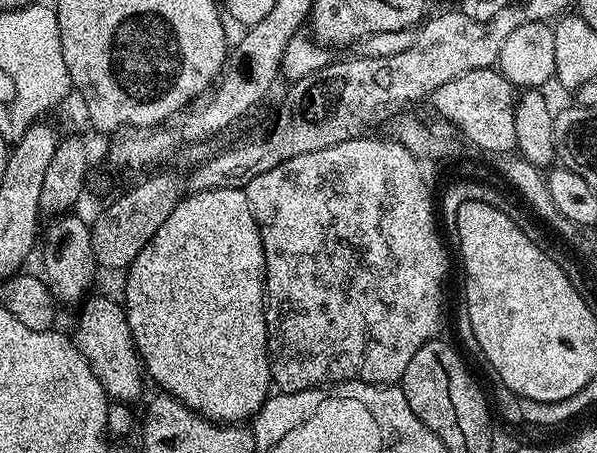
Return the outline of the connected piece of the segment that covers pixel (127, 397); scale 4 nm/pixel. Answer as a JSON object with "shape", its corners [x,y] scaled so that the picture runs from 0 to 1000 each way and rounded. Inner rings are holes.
{"shape":[[[147,653],[137,667],[139,684],[132,691],[122,751],[149,801],[156,828],[162,828],[162,845],[169,845],[181,879],[188,887],[226,890],[240,868],[243,817],[226,770],[223,740],[216,731],[211,680],[194,658],[193,667],[186,656],[159,653]]]}

